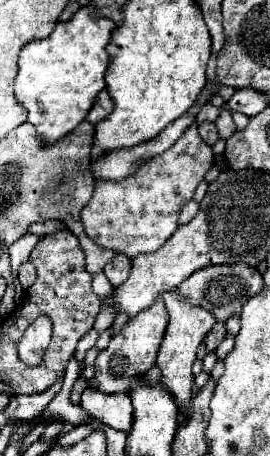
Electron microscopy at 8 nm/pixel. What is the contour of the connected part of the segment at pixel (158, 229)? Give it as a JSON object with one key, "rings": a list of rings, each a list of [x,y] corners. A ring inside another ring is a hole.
{"rings":[[[196,124],[164,154],[142,164],[132,176],[114,182],[98,180],[92,200],[82,210],[82,226],[90,240],[102,248],[134,258],[138,254],[156,252],[178,228],[178,216],[184,204],[194,196],[196,186],[214,164],[212,148],[200,138]]]}

